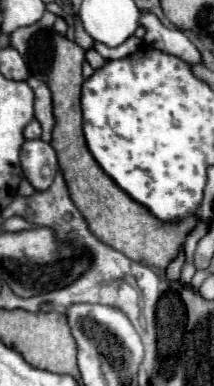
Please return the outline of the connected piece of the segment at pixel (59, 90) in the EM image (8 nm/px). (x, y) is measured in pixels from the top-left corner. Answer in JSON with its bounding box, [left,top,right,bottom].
[46,34,198,270]

